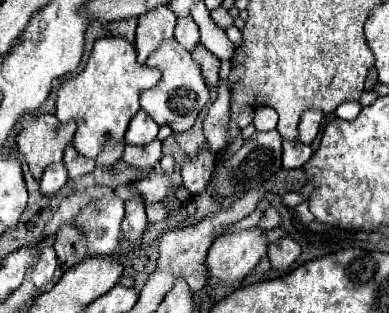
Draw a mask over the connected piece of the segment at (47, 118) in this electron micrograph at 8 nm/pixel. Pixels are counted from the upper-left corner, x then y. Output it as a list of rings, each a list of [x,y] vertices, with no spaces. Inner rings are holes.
[[[42,114],[32,124],[22,128],[16,136],[18,152],[30,166],[30,172],[40,180],[44,168],[54,162],[62,162],[64,148],[72,142],[76,132],[74,122],[58,122],[54,114]]]

